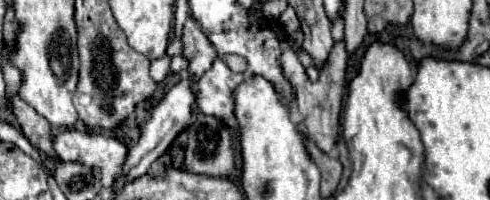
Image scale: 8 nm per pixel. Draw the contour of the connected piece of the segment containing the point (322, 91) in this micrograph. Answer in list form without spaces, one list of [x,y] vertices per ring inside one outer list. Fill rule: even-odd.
[[[277,27],[277,33],[281,35],[281,55],[279,65],[283,69],[285,79],[291,83],[295,91],[295,101],[299,105],[299,111],[303,115],[303,123],[307,127],[309,139],[323,151],[331,153],[331,149],[337,143],[339,137],[339,113],[341,113],[341,101],[343,101],[343,89],[345,89],[345,69],[347,69],[347,51],[343,43],[335,43],[333,55],[329,55],[329,63],[325,63],[321,75],[316,83],[309,81],[305,68],[299,61],[297,54],[291,48],[287,35],[281,27]]]

